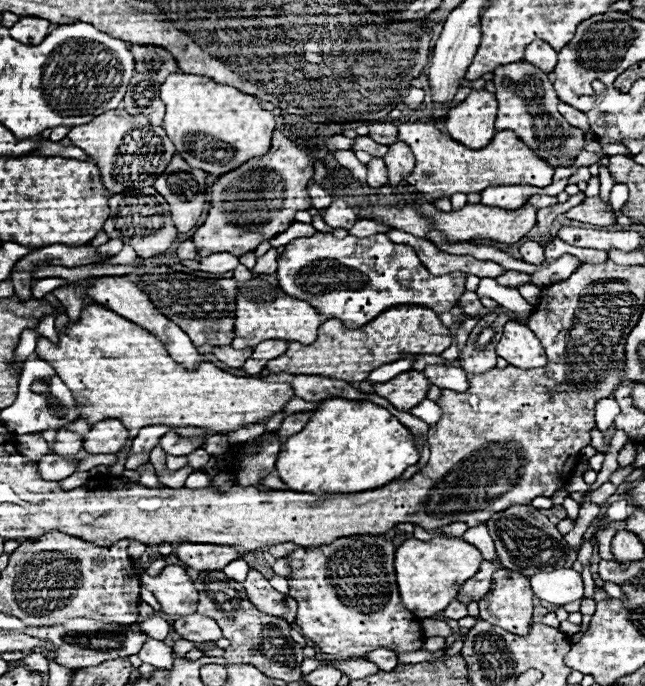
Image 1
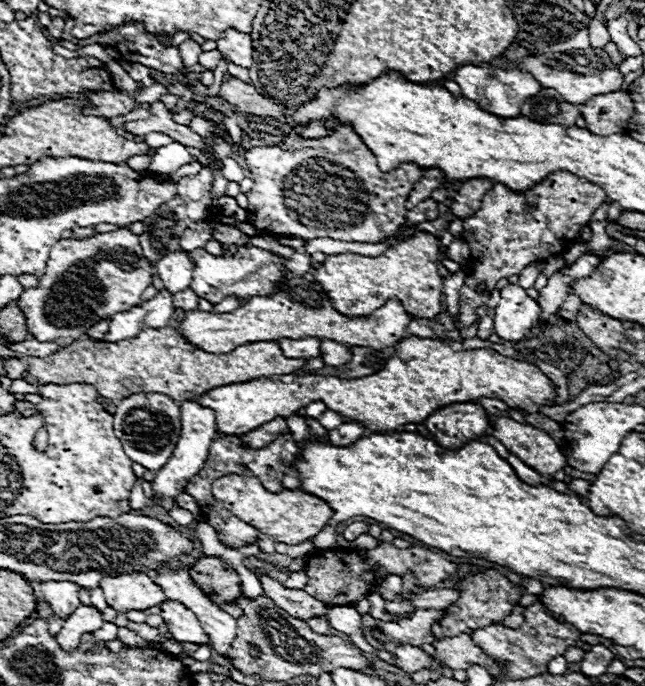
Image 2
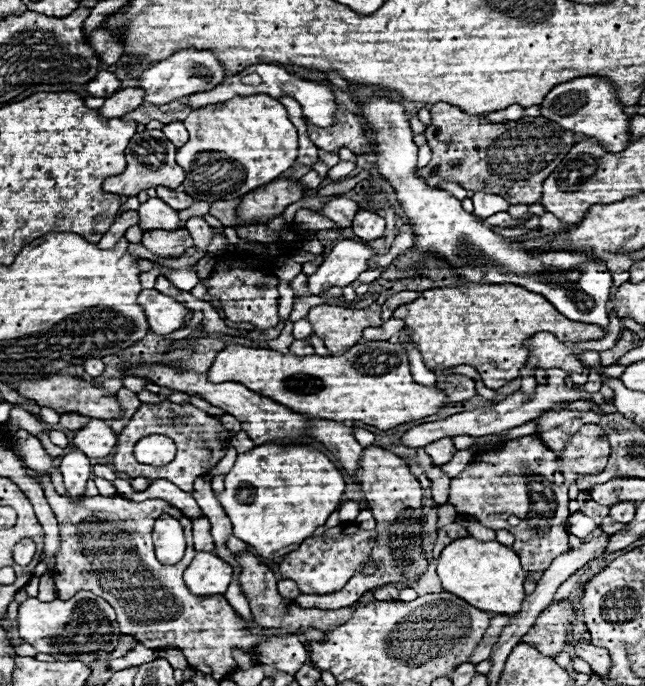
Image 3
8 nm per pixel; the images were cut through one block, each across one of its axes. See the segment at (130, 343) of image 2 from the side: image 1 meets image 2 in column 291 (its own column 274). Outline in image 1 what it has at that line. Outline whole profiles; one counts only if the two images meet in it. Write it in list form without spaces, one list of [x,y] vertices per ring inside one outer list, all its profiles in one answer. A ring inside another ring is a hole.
[[[390,308],[376,316],[376,320],[364,324],[364,328],[344,328],[344,324],[336,318],[326,320],[320,330],[316,342],[310,346],[290,342],[288,350],[268,360],[266,370],[272,374],[290,372],[290,374],[318,374],[318,376],[336,376],[338,380],[346,380],[350,384],[362,382],[370,376],[372,370],[396,362],[408,354],[442,354],[450,346],[450,330],[440,322],[436,312],[428,312],[428,308]]]

